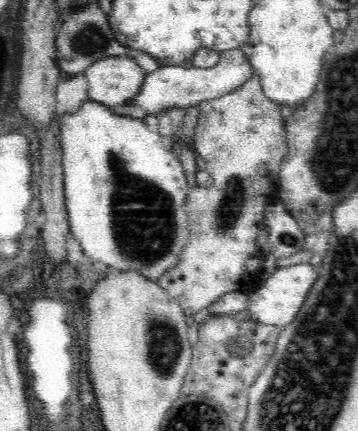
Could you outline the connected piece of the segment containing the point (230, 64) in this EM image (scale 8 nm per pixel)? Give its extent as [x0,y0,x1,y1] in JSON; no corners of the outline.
[126,49,254,116]

